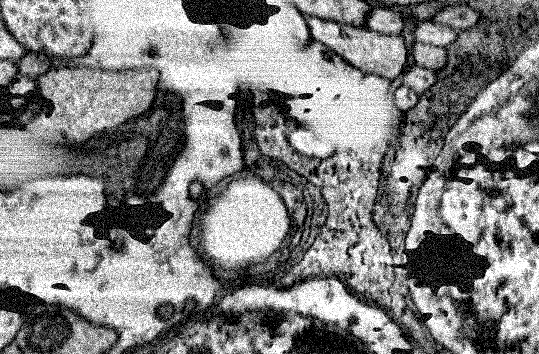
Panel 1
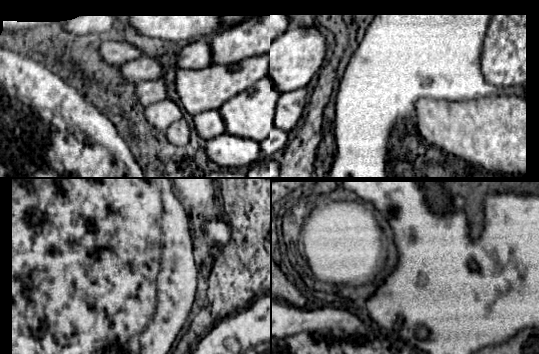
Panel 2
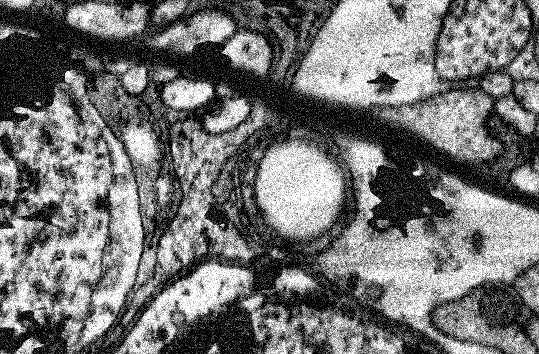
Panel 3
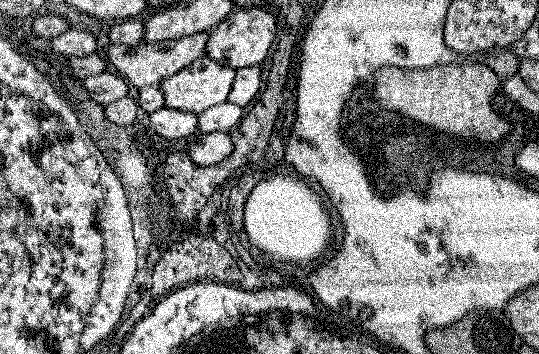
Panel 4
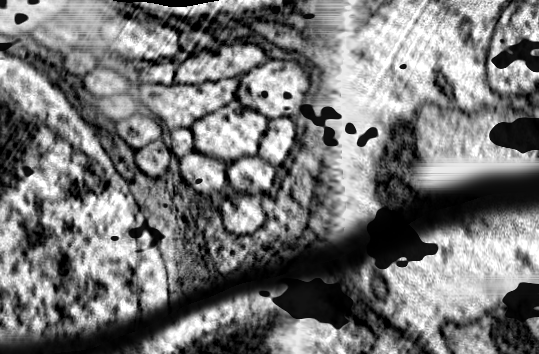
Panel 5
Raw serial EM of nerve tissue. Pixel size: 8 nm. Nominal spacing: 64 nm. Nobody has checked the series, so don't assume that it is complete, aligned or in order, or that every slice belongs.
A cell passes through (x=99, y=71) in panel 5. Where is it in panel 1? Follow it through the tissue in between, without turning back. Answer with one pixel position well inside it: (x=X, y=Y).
(x=439, y=36)

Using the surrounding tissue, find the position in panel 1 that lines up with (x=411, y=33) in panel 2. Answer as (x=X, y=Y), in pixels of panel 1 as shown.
(x=162, y=3)

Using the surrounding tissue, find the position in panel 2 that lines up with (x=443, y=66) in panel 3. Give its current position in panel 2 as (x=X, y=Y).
(x=487, y=69)

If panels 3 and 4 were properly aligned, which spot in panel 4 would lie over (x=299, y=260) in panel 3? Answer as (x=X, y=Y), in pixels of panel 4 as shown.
(x=292, y=282)

